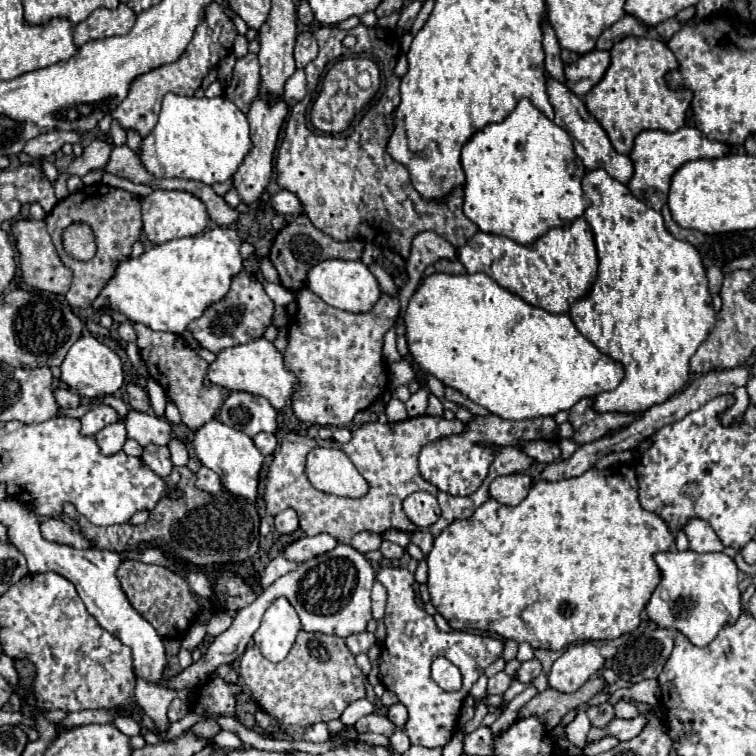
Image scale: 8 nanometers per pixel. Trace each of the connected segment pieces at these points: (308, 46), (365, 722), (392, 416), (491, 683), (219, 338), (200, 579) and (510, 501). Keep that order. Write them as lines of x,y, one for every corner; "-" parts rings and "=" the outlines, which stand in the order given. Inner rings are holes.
302,32
296,38
296,48
294,48
294,58
296,58
296,68
304,68
308,62
312,62
318,56
318,44
312,33
=
364,716
358,722
358,732
380,732
384,736
390,736
394,730
398,730
386,716
=
392,398
386,404
386,416
388,416
388,422
402,422
402,420
408,418
404,404
400,400
396,400
396,398
=
498,672
496,676
492,676
488,680
488,690
486,690
486,698
494,696
494,694
504,694
510,686
510,676
506,676
506,672
=
242,272
240,276
236,276
232,280
230,292
220,302
212,304
204,312
204,316
194,320
188,326
188,330
192,332
192,336
198,340
198,344
202,348
218,354
224,348
230,348
236,344
246,344
246,342
262,336
266,326
272,322
272,314
274,314
274,302
268,298
262,284
254,276
=
188,572
188,584
198,596
210,596
210,582
202,572
=
526,474
502,476
490,484
490,498
504,506
516,506
526,498
530,486
532,480

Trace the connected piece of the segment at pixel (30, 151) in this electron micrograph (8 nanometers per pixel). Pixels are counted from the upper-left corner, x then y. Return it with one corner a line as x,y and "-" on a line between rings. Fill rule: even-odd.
46,132
46,134
40,134
32,140
28,140
28,144
24,146
24,154
32,156
32,158
46,158
54,152
58,152
62,148
62,144
74,144
74,142
80,142
80,134
76,132

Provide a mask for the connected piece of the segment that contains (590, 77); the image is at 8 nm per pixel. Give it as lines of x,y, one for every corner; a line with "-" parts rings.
592,50
580,56
574,64
566,66
566,86
578,94
588,94
604,76
610,66
610,52
606,50

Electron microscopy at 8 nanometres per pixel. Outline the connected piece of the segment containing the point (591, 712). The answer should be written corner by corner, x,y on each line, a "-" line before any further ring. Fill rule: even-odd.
606,702
606,704
600,704
600,706
588,708
586,714
588,714
592,726
596,726
596,728
606,728
608,722
612,720
612,716
614,716
614,708

